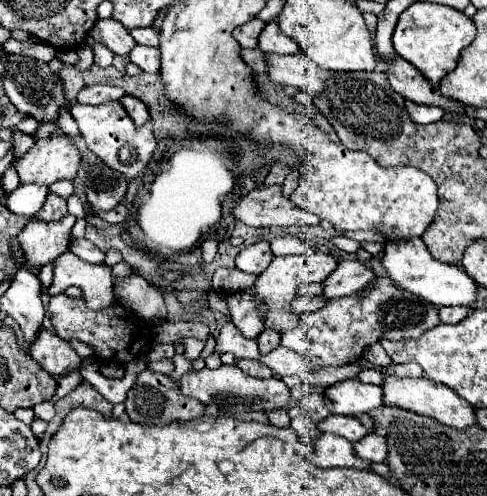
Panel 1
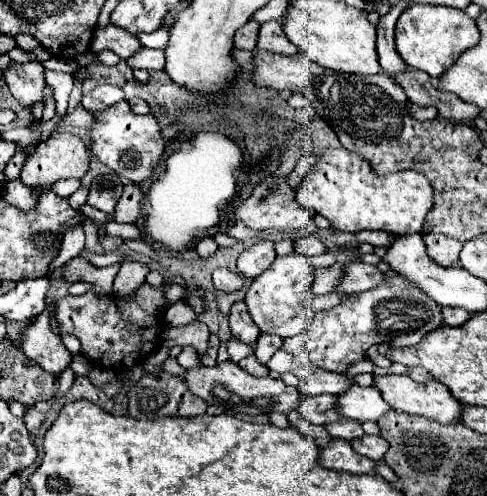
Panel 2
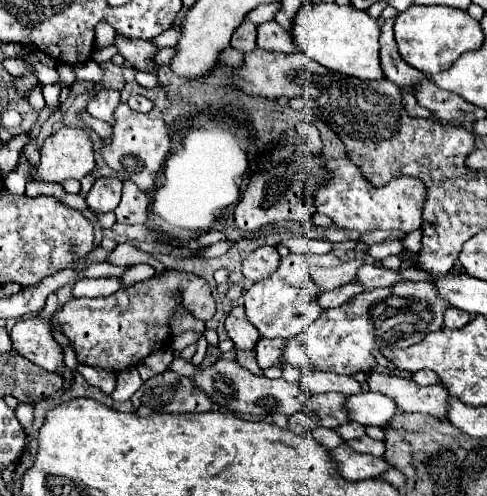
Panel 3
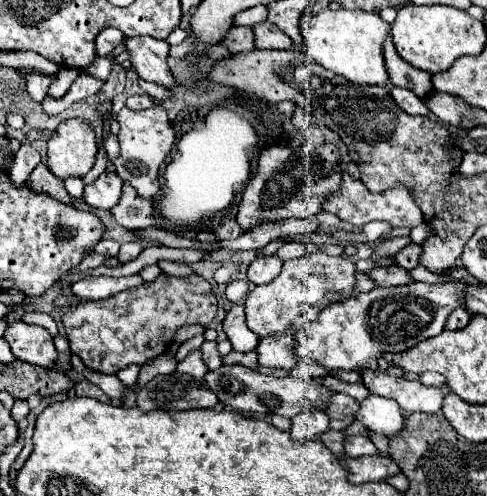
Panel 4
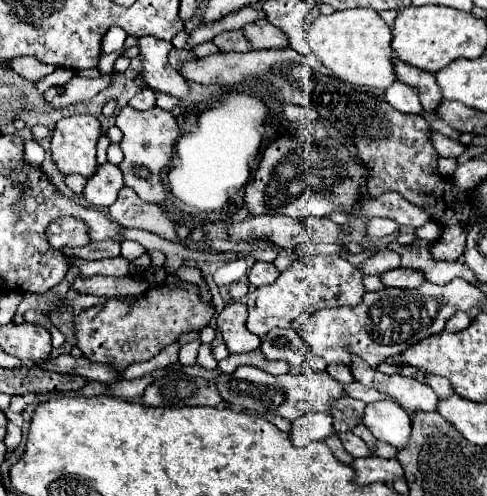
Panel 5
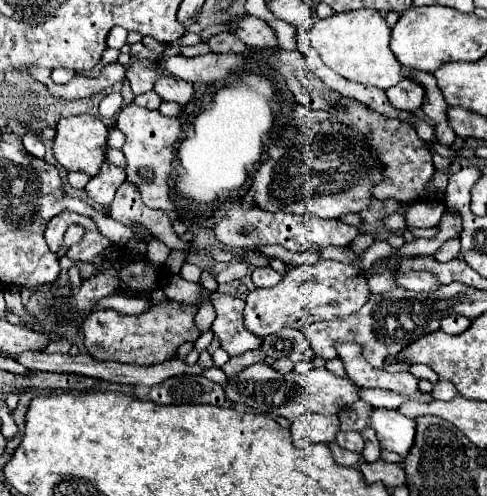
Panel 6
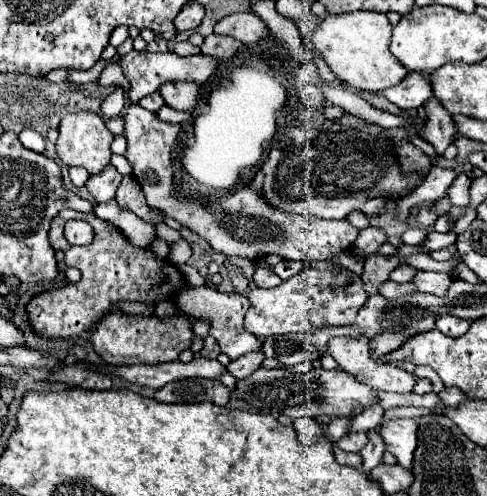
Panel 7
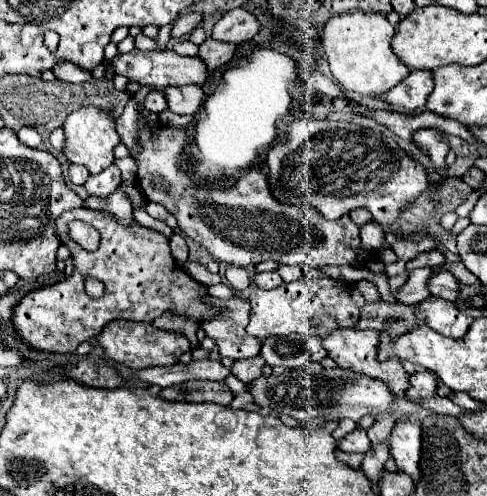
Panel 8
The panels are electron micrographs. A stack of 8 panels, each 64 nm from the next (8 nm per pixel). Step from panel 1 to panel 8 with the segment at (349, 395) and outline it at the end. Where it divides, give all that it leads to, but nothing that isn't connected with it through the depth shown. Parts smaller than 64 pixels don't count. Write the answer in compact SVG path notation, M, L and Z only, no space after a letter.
M400 422L394 424L390 436L388 436L390 452L392 458L396 460L398 468L402 472L408 472L412 480L420 480L420 448L422 448L422 436L420 436L420 426L410 424L410 422Z

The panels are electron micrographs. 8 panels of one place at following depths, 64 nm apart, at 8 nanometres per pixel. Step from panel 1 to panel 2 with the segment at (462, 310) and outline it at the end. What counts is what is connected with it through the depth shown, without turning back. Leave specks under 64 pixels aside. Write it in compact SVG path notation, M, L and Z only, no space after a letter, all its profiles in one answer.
M442 308L442 318L446 326L460 326L470 318L470 314L464 308Z

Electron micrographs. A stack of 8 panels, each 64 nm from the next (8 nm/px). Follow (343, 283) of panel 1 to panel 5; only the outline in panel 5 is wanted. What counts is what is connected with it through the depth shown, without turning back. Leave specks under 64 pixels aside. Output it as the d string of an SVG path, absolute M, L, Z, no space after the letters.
M394 268L394 270L388 270L388 272L382 272L380 274L380 280L382 284L386 286L394 286L394 288L418 288L426 278L422 272L416 272L416 270L408 270L408 268Z

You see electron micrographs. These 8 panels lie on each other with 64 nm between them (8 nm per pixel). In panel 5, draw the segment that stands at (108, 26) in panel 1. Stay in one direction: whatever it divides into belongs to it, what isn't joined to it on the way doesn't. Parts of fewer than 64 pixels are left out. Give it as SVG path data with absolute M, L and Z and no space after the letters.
M152 36L138 38L140 58L142 58L142 70L144 82L152 90L160 90L166 94L172 94L176 98L182 98L188 94L188 86L184 76L180 76L170 64L168 64L168 52L172 50L172 42L156 40Z

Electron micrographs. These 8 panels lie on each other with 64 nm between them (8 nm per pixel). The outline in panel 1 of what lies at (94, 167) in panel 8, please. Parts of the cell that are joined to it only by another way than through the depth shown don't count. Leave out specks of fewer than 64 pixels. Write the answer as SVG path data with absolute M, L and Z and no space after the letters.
M68 136L36 140L34 146L14 162L22 184L50 186L58 180L72 180L80 166L80 152Z

